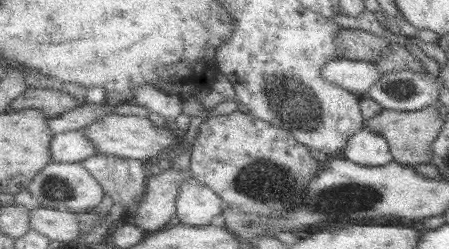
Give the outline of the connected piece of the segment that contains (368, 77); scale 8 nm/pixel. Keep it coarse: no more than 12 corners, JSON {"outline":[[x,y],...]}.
{"outline":[[370,62],[326,64],[326,81],[364,97],[385,73]]}

